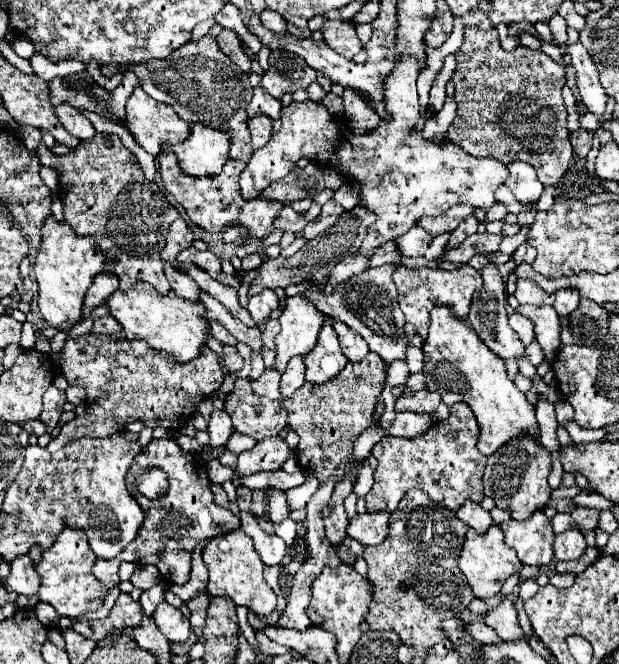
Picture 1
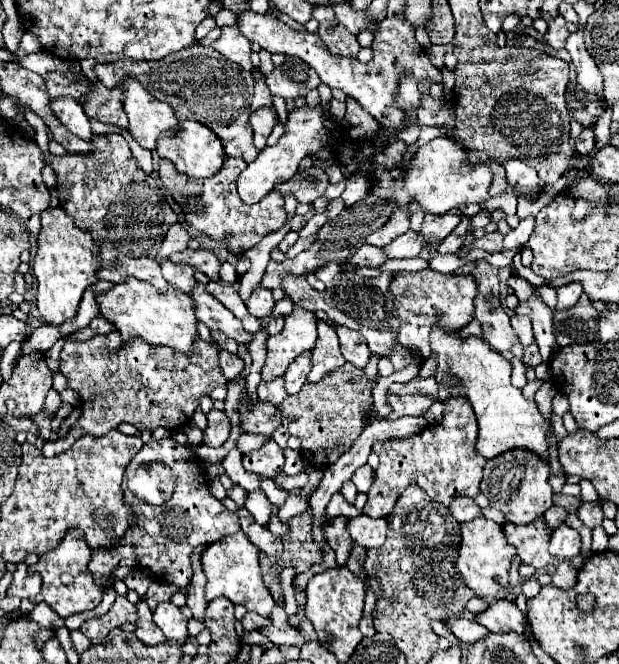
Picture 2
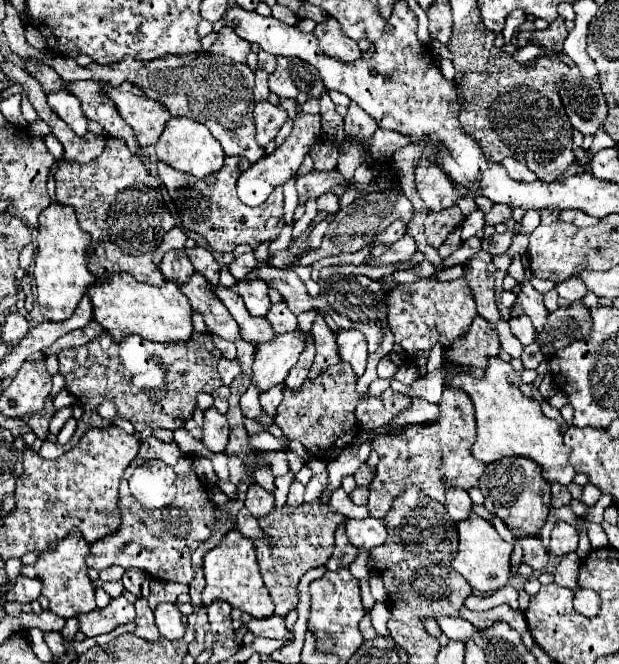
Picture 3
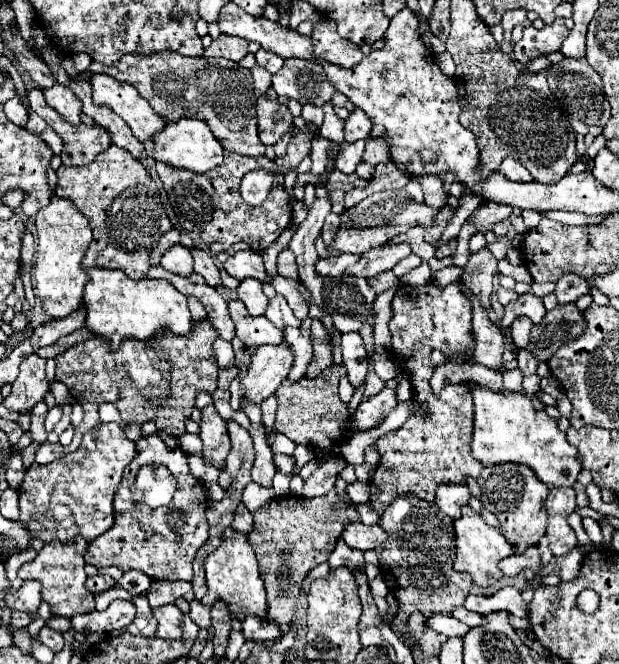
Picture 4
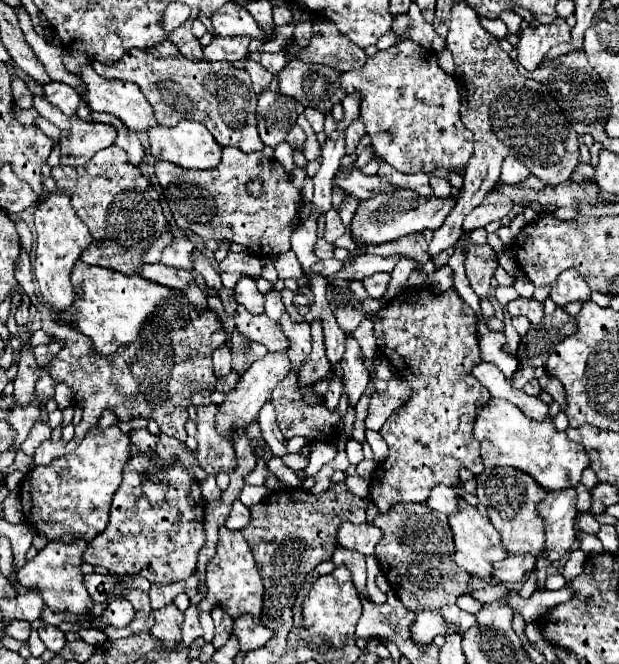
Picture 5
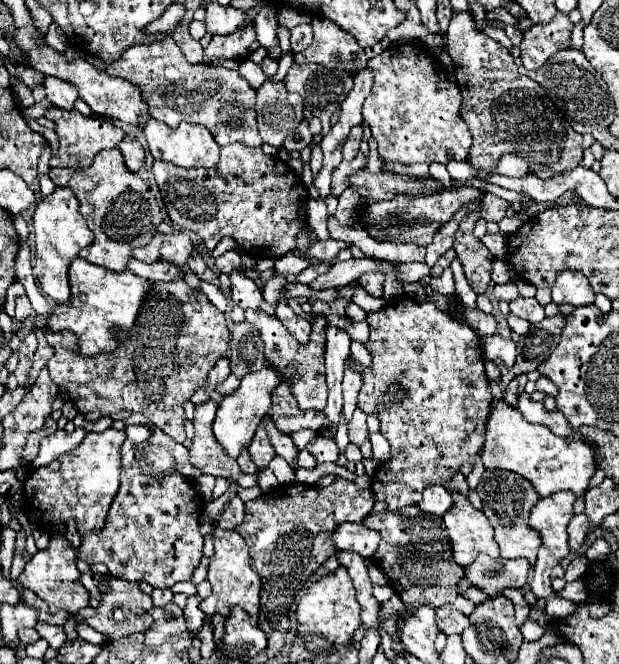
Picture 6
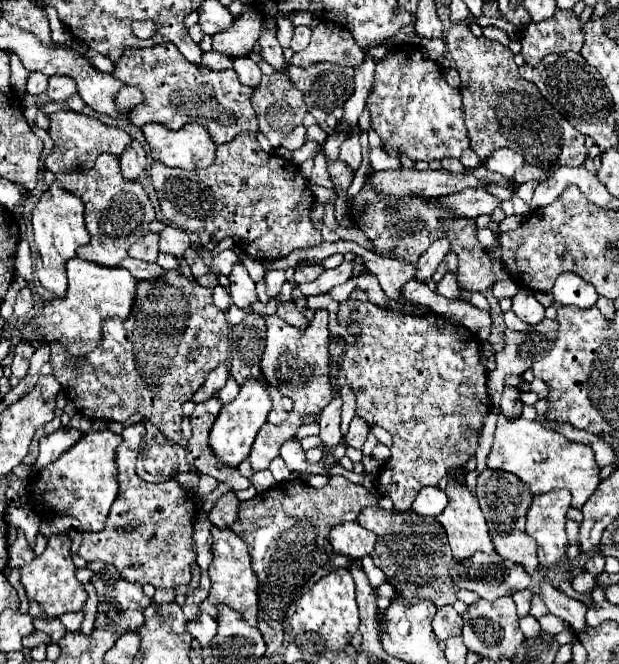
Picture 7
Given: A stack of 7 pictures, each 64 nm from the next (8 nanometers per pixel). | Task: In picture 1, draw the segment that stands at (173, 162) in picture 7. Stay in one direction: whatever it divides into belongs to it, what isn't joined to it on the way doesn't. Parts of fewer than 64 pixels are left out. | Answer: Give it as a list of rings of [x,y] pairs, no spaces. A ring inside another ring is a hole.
[[[192,124],[192,136],[184,144],[170,146],[166,150],[178,156],[180,168],[190,176],[220,174],[228,160],[232,134],[226,130],[208,128],[204,124]]]

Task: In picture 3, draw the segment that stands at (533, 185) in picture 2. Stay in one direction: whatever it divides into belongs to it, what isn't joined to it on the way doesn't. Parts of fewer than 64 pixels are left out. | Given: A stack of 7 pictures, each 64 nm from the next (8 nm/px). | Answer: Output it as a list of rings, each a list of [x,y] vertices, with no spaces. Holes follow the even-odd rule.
[[[516,158],[504,160],[502,166],[508,170],[510,178],[516,180],[516,182],[534,182],[536,180],[536,174],[530,168],[526,168],[522,162],[518,162]]]

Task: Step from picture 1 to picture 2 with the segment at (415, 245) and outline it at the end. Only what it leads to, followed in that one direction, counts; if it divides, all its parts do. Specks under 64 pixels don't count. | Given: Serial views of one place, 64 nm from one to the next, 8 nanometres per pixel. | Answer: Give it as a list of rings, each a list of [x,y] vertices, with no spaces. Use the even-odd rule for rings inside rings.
[[[408,230],[404,236],[398,236],[396,240],[392,240],[392,244],[388,244],[384,250],[388,258],[416,258],[420,256],[424,246],[426,246],[426,240],[422,238],[422,234]]]

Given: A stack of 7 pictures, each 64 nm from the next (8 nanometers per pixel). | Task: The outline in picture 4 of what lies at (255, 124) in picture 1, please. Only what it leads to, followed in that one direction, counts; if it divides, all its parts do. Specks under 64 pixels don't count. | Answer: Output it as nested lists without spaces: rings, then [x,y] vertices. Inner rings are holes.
[[[260,96],[256,104],[258,114],[258,136],[260,142],[270,146],[280,140],[280,136],[292,126],[292,112],[286,106],[270,100],[268,96]]]

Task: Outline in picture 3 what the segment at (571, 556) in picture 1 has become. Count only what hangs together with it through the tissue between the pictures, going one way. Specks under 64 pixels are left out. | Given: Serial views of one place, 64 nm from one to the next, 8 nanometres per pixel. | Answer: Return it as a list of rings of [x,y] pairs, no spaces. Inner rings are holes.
[[[558,522],[552,530],[552,540],[550,540],[550,554],[554,556],[566,556],[570,552],[576,552],[578,548],[578,532],[574,526]]]

